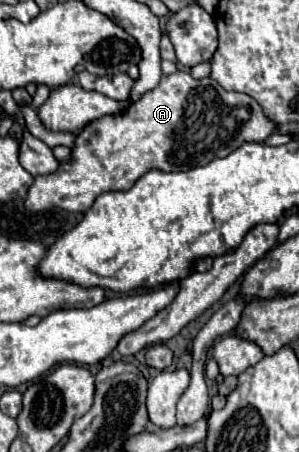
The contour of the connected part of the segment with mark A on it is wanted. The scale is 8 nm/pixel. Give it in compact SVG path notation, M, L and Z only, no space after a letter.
M176 71L172 75L164 75L158 87L136 101L128 113L106 115L86 125L84 131L76 137L76 147L72 149L74 161L62 163L60 169L52 175L36 177L26 197L26 209L42 211L60 207L72 213L84 213L100 193L130 189L150 169L186 171L198 165L206 165L216 157L230 155L244 141L266 141L272 133L276 133L276 129L278 125L270 121L270 117L264 117L262 107L258 101L254 101L254 97L246 93L226 91L212 77L194 79L188 71Z

